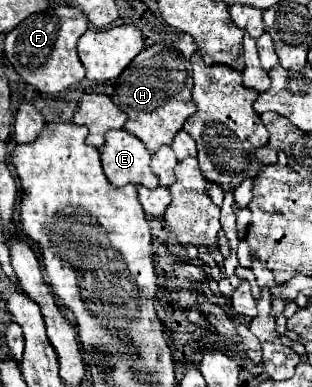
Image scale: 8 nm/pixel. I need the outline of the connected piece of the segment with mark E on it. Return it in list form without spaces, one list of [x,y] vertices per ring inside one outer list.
[[[112,129],[104,137],[106,141],[100,149],[100,157],[104,173],[112,185],[124,187],[132,183],[148,189],[158,187],[156,175],[150,171],[150,153],[140,139],[124,129]]]

